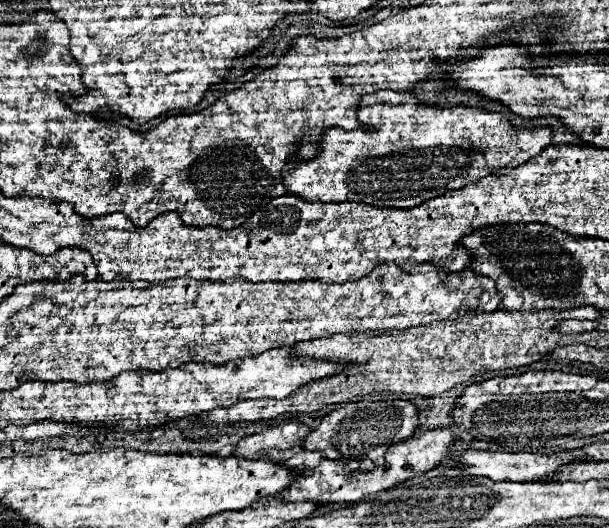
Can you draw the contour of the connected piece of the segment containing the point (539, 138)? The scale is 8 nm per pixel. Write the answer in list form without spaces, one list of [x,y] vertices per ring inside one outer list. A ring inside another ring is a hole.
[[[376,91],[364,95],[358,105],[358,115],[406,115],[406,123],[394,123],[390,129],[374,129],[372,133],[364,129],[344,131],[328,127],[320,137],[320,151],[314,159],[296,161],[290,159],[284,165],[284,187],[288,195],[298,195],[306,201],[322,203],[342,203],[358,201],[374,207],[394,207],[408,209],[416,207],[426,199],[444,195],[454,189],[462,189],[468,183],[476,183],[482,177],[494,173],[502,167],[518,167],[536,157],[550,145],[552,131],[548,127],[534,127],[518,131],[514,129],[502,113],[486,113],[472,107],[430,107],[414,101],[414,95],[406,91]]]

